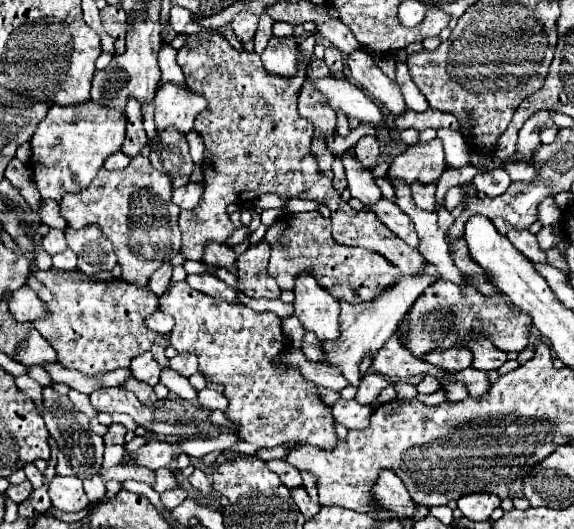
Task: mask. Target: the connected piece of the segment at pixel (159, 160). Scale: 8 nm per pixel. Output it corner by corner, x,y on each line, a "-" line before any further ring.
172,127
158,131
158,143
150,143
150,147
150,161
158,171
166,173
170,179
192,175
194,163
188,153
188,141
182,133

